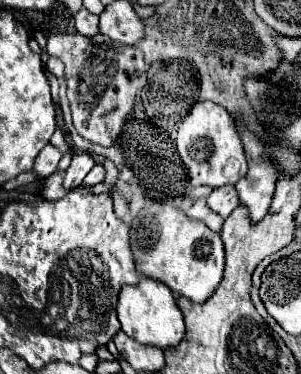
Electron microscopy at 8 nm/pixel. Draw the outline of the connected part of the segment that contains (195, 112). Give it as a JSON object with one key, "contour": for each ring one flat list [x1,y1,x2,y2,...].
{"contour":[[199,101,191,107,177,129,177,151,189,169,191,185,235,185,247,173,247,155,241,143,241,131,233,123,233,117,225,107,213,101]]}

